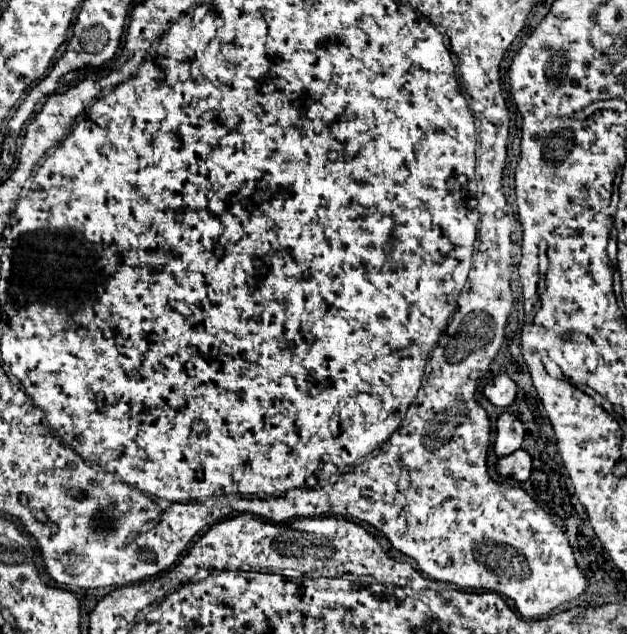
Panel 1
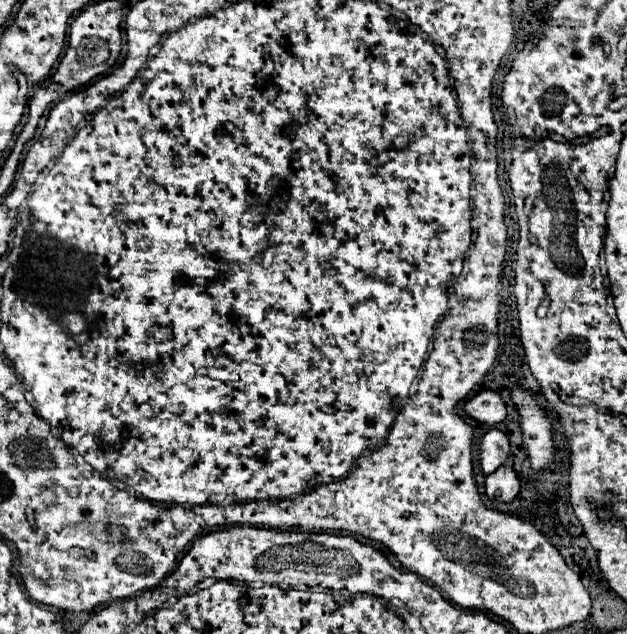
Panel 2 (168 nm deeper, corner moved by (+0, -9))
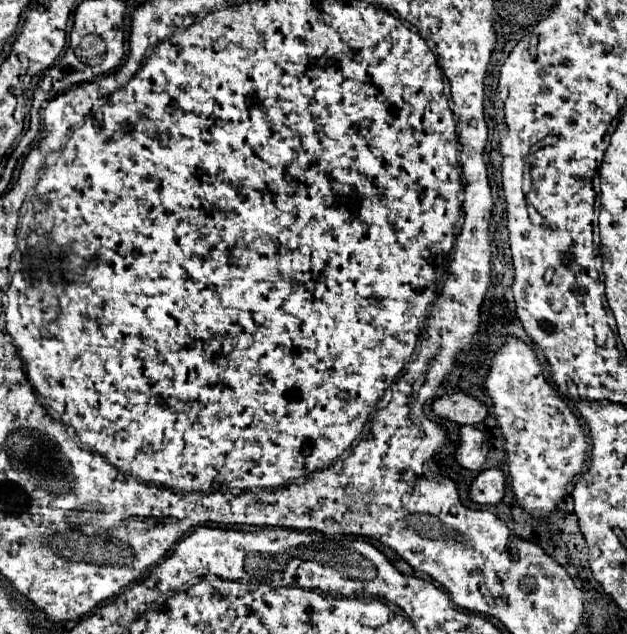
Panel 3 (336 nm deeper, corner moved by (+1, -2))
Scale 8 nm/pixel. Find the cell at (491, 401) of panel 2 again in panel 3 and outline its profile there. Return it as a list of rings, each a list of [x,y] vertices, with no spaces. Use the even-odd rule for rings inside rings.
[[[468,393],[444,395],[434,401],[434,413],[460,425],[478,425],[488,417],[488,407]]]

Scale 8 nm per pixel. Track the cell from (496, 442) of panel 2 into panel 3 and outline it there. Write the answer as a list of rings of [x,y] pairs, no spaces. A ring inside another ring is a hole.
[[[472,425],[460,427],[460,445],[456,449],[456,461],[470,469],[470,471],[480,471],[484,465],[486,457],[490,451],[490,441],[484,431]]]

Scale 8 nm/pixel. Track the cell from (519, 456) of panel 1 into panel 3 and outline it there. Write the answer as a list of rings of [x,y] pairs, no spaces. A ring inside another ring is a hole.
[[[500,469],[482,471],[470,485],[470,499],[480,505],[496,505],[506,491],[506,475]]]

